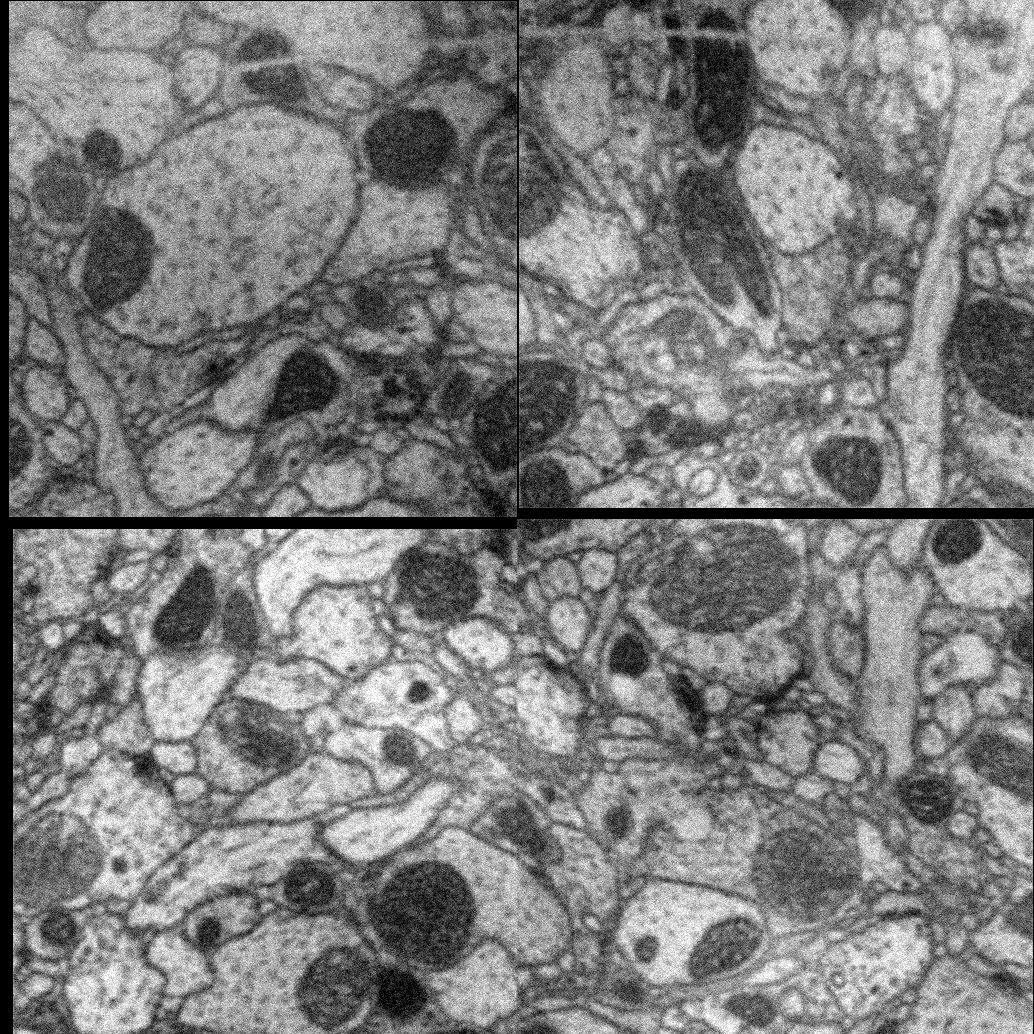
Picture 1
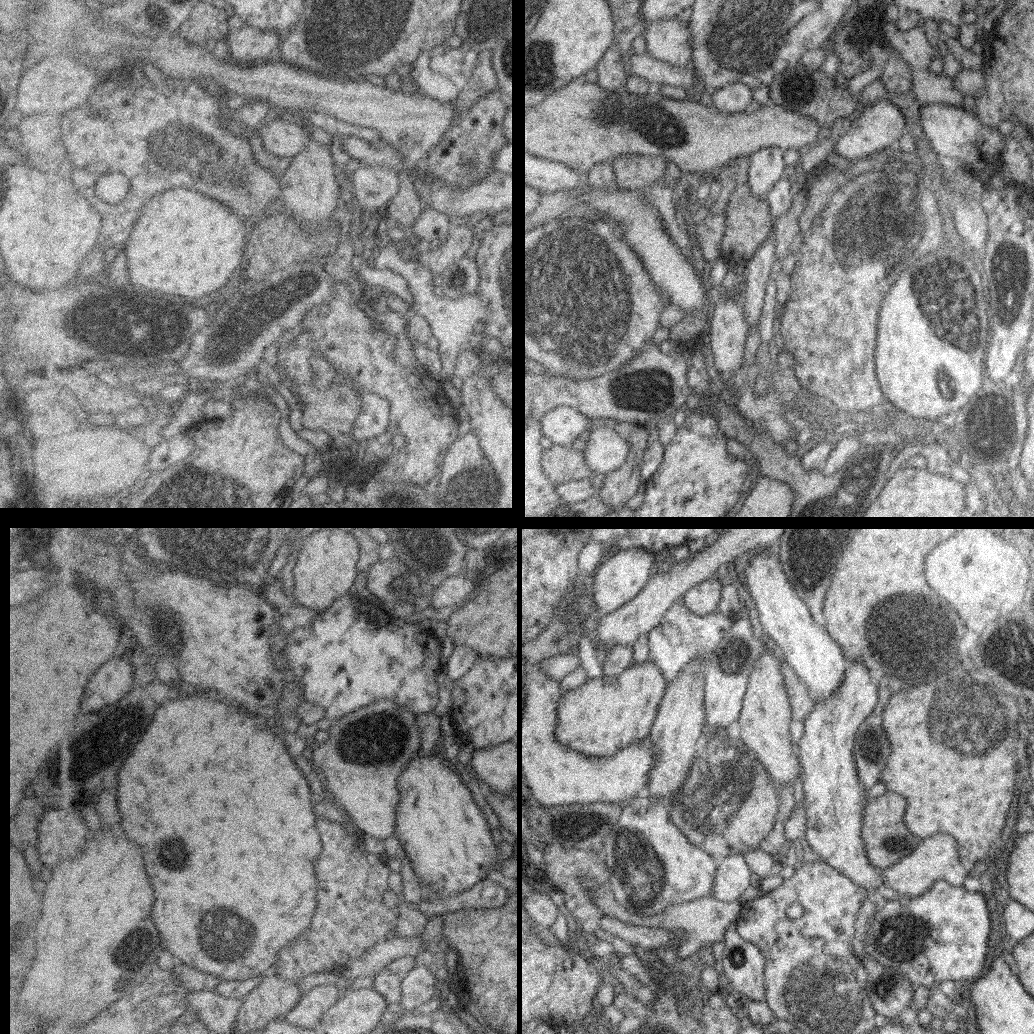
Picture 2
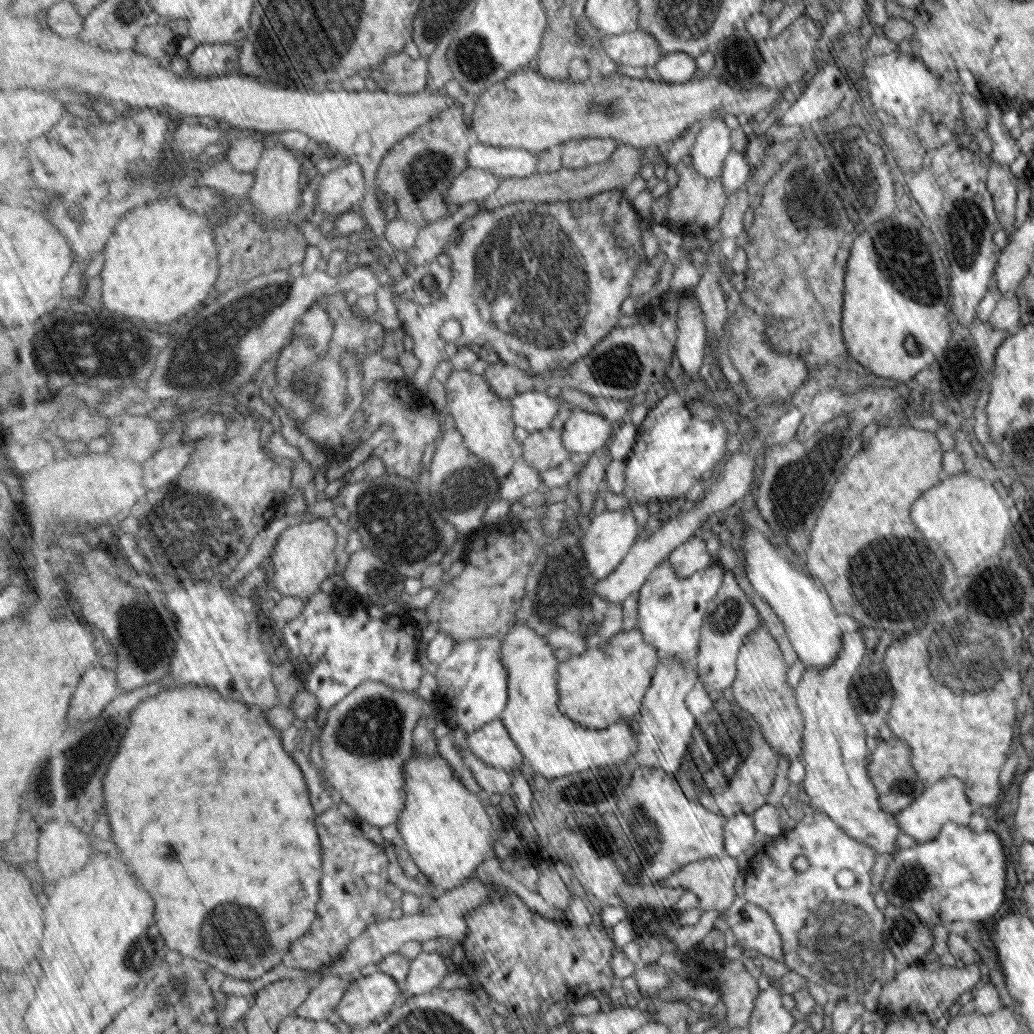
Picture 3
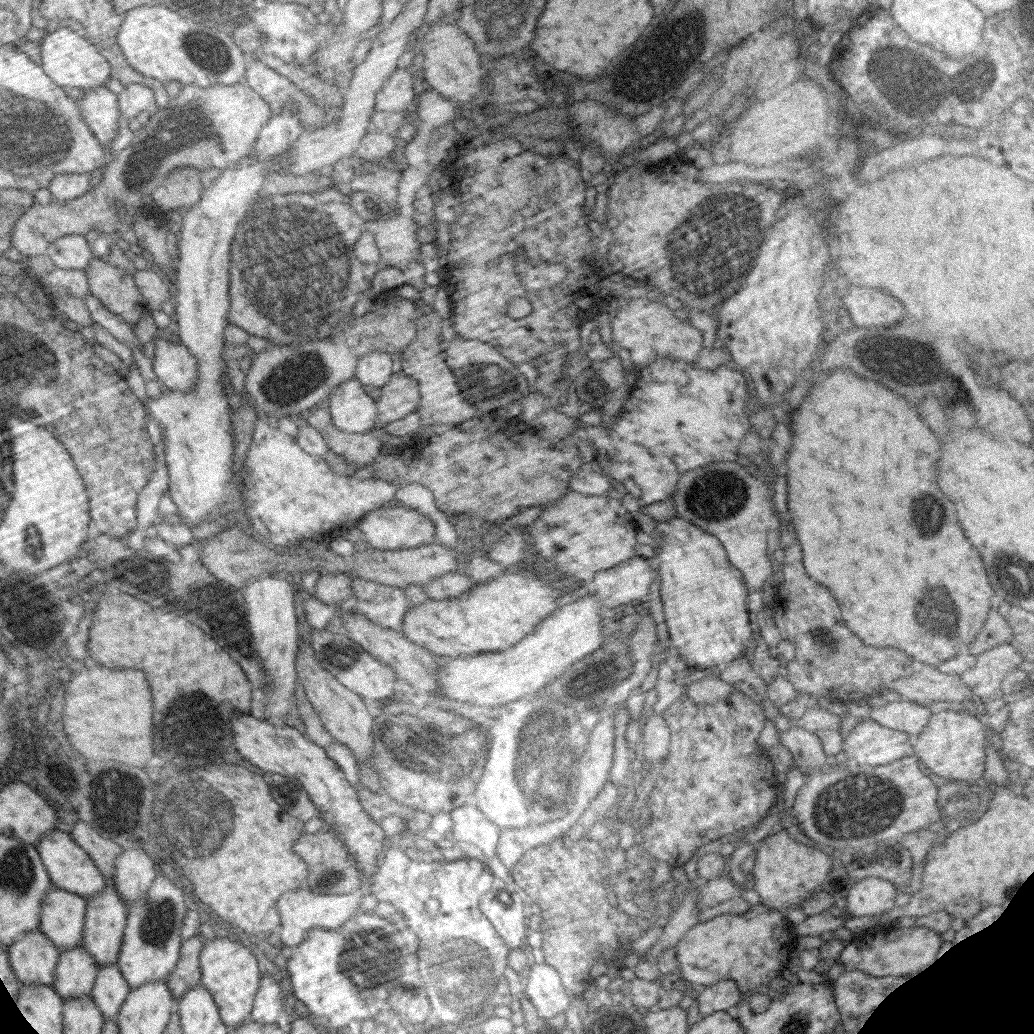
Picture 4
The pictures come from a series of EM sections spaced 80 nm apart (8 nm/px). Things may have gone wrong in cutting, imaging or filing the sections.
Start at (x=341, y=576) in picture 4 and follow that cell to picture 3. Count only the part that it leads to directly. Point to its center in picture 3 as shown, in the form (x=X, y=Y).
(x=691, y=557)

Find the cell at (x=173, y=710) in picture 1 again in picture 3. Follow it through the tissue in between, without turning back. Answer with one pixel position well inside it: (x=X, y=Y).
(x=664, y=830)

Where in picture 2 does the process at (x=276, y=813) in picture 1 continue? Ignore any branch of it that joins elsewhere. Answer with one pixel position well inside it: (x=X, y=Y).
(x=765, y=716)

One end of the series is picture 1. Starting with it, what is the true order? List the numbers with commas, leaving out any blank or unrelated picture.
1, 3, 2, 4

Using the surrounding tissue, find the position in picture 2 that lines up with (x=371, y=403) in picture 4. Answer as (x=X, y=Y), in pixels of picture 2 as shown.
(x=581, y=452)

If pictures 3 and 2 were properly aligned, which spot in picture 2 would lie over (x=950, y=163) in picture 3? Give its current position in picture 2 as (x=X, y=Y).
(x=1000, y=212)

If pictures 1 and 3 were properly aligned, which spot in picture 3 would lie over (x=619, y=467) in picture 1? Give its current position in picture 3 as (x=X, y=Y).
(x=441, y=419)

